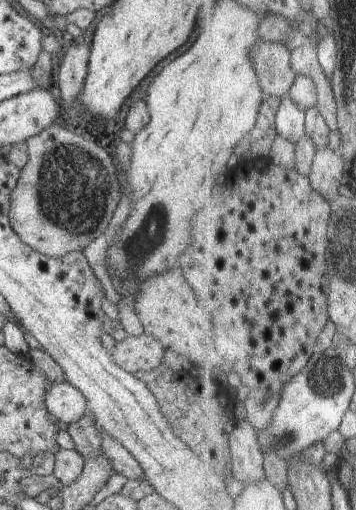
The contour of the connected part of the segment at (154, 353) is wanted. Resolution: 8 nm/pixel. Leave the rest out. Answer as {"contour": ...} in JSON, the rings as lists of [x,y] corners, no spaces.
{"contour":[[[145,333],[127,336],[110,350],[112,359],[127,372],[149,372],[162,363],[166,349],[154,336]]]}

